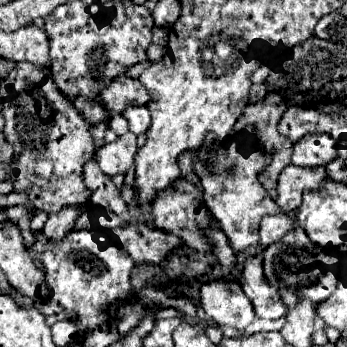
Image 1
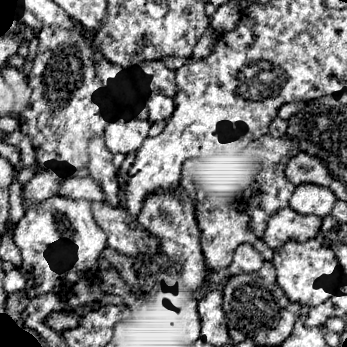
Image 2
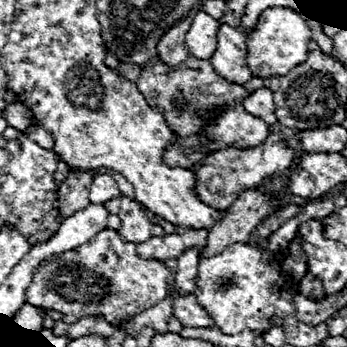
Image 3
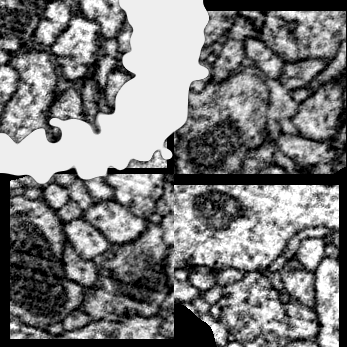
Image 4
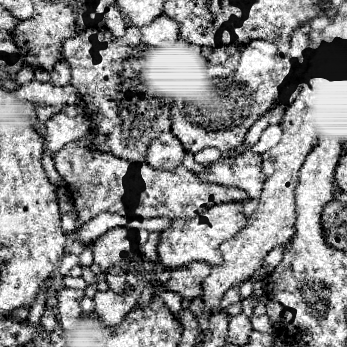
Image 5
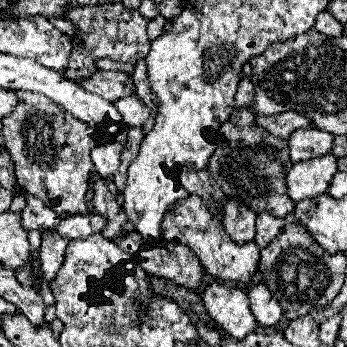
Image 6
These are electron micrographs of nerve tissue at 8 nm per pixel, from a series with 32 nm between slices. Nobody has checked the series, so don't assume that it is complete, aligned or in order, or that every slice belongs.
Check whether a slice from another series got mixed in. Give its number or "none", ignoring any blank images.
5

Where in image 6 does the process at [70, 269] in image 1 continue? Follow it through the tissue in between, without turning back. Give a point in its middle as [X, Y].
[115, 327]

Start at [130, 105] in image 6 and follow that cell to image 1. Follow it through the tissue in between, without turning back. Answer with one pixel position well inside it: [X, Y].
[139, 117]

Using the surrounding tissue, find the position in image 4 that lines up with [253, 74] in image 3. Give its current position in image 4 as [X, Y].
[146, 217]

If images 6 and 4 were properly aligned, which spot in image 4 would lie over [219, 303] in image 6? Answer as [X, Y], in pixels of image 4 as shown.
[77, 59]

